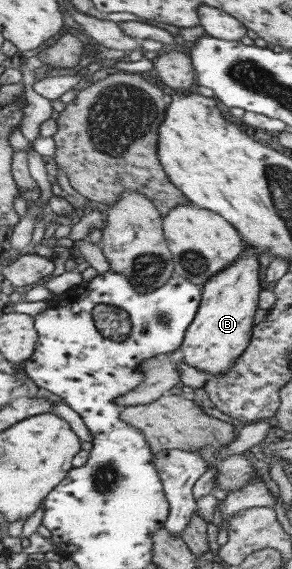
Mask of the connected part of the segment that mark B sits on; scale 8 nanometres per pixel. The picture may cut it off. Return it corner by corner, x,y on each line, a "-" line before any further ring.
244,246
244,253
228,267
211,275
201,287
199,306
190,325
184,333
178,354
182,362
198,368
208,377
228,371
237,357
246,349
257,309
259,253

